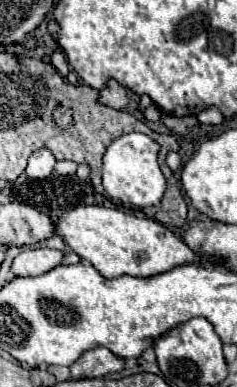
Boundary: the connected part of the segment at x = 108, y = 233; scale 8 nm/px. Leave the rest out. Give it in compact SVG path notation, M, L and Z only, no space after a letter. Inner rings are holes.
M75 206L73 210L63 212L55 222L55 236L59 236L65 246L75 252L83 262L89 262L101 276L117 278L123 274L129 276L155 276L159 272L167 272L167 268L175 268L179 264L199 264L201 258L193 254L183 240L179 240L169 228L161 226L157 220L151 218L137 218L133 214L125 214L117 208L105 206Z

